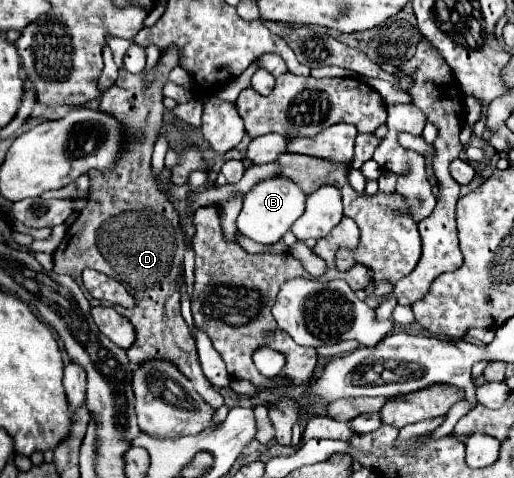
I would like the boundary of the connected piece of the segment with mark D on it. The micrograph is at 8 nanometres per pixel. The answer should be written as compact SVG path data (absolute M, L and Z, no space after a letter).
M177 49L163 55L157 63L157 77L149 87L145 87L145 83L143 83L143 73L133 75L127 69L121 69L115 85L109 87L101 95L99 111L105 111L105 113L113 115L121 123L121 127L125 131L125 151L121 151L121 159L117 159L117 165L113 169L109 169L109 171L89 171L91 195L89 195L87 207L79 213L75 223L67 227L65 239L61 241L57 251L53 253L53 263L55 263L53 271L71 275L73 279L81 279L81 271L89 267L89 269L101 271L101 273L117 279L129 291L129 295L133 295L133 299L135 299L135 305L131 309L119 309L119 313L125 315L135 325L135 331L137 331L137 339L135 339L133 347L127 351L129 361L135 367L139 367L141 363L145 363L149 359L169 359L169 363L173 363L193 383L195 391L213 409L219 409L223 405L223 395L203 375L201 365L199 365L199 357L197 357L197 349L195 349L195 339L191 337L189 325L185 323L185 319L181 315L183 233L181 233L181 225L179 225L179 215L177 215L173 203L167 201L167 197L161 193L161 189L157 185L157 179L151 171L153 143L155 143L155 139L157 139L157 135L161 133L161 127L163 127L163 119L161 119L161 115L163 115L163 95L161 95L161 89L167 83L169 71L173 67L177 67L177 63L179 63Z

